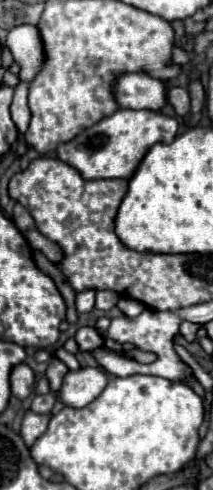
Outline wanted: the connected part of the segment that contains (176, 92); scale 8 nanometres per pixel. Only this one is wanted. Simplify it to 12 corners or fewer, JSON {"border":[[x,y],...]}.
{"border":[[184,87],[168,91],[168,103],[178,115],[190,111],[190,97]]}

